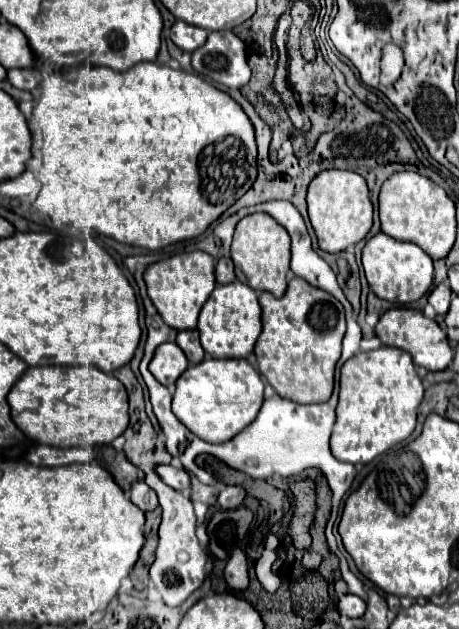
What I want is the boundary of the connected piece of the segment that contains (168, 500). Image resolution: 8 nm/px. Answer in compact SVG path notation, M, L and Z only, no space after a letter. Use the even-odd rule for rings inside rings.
M154 470L146 472L146 484L158 494L158 502L162 506L162 524L158 528L158 548L156 548L156 560L150 566L150 580L154 588L160 592L166 606L180 606L196 588L202 586L204 578L209 572L206 568L208 560L207 551L200 544L196 535L196 514L192 508L192 502L184 498L178 490L168 488Z

